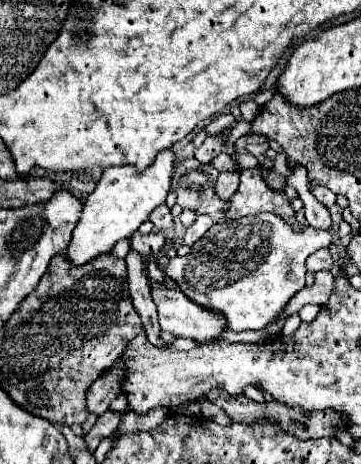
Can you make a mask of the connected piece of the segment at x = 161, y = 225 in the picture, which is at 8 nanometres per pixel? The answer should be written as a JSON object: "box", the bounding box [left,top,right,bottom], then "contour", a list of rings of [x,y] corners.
{"box":[148,205,174,231],"contour":[[[166,205],[156,207],[156,209],[150,213],[148,219],[150,219],[150,221],[156,225],[156,229],[160,229],[160,231],[174,227],[174,217],[172,217],[172,213],[170,213],[170,209],[168,209]]]}

